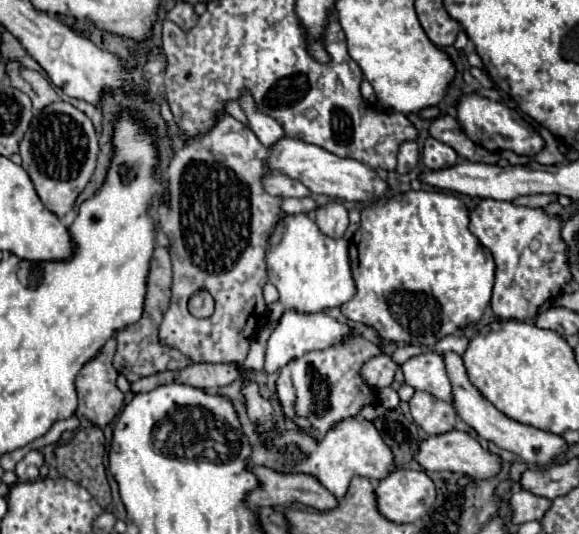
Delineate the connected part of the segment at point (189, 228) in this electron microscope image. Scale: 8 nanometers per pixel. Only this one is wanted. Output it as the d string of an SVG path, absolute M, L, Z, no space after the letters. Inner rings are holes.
M228 112L216 114L214 124L208 132L198 138L184 142L172 156L166 178L168 178L168 202L158 204L156 218L160 228L170 240L170 256L174 266L174 284L172 284L172 304L164 314L160 326L160 342L184 352L194 362L204 364L230 364L242 362L248 354L250 342L256 338L266 324L266 304L262 298L262 288L268 282L264 252L268 246L268 236L284 216L280 212L280 198L264 192L260 176L268 172L264 160L268 158L266 146L256 138L256 134ZM196 290L208 290L216 302L216 310L210 318L198 320L188 312L188 298Z

